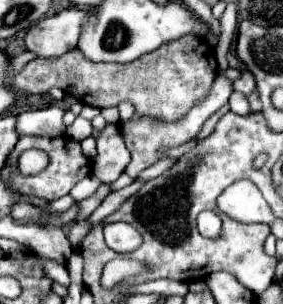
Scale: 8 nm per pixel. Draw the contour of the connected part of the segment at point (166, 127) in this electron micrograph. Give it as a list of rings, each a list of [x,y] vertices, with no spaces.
[[[219,74],[217,80],[215,80],[213,86],[211,86],[207,98],[203,98],[203,102],[197,102],[197,104],[185,114],[185,118],[181,118],[179,122],[157,122],[155,118],[147,118],[147,116],[137,116],[137,118],[131,118],[131,120],[121,122],[121,124],[119,124],[119,130],[121,130],[121,134],[123,134],[123,138],[125,138],[127,150],[131,152],[131,162],[127,164],[125,174],[131,176],[131,178],[137,178],[137,174],[139,174],[143,168],[151,166],[151,164],[157,160],[157,148],[159,148],[159,146],[179,146],[179,144],[191,140],[191,138],[201,130],[203,122],[205,122],[211,114],[215,114],[215,110],[219,110],[219,108],[229,100],[231,92],[233,92],[231,80],[225,78],[223,74]]]

